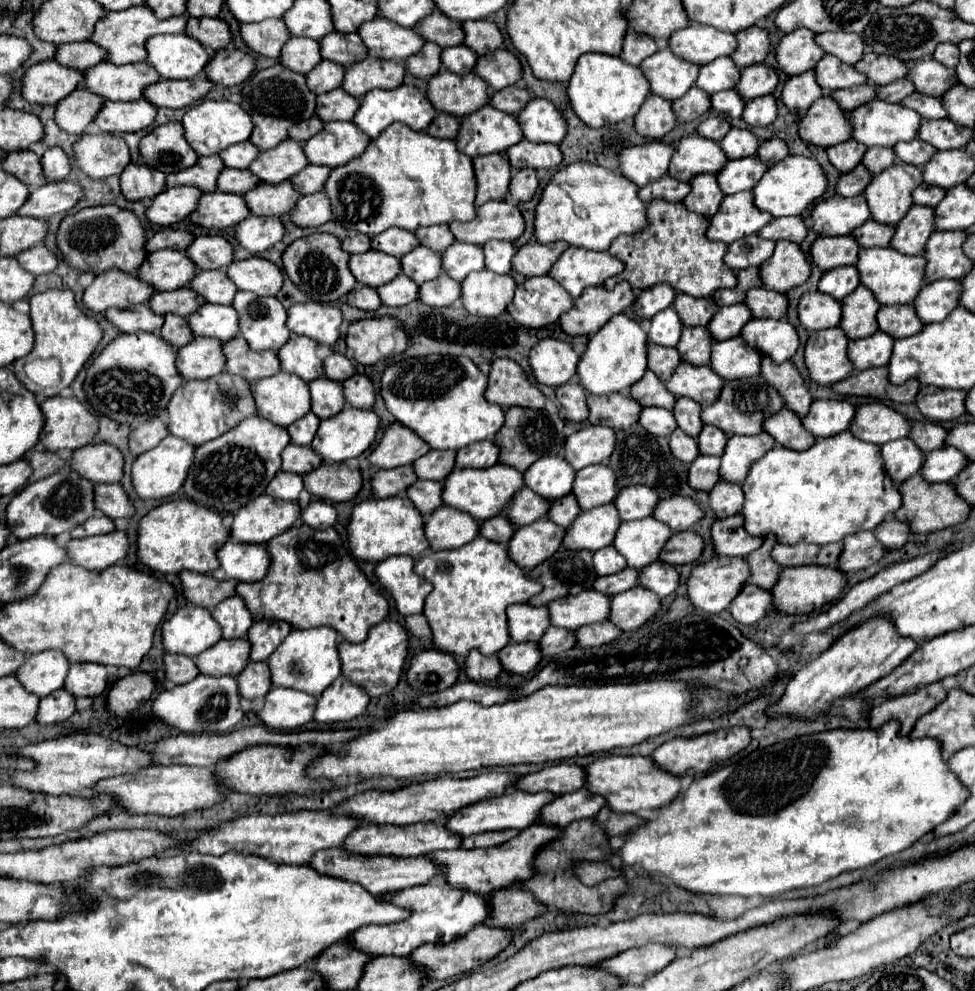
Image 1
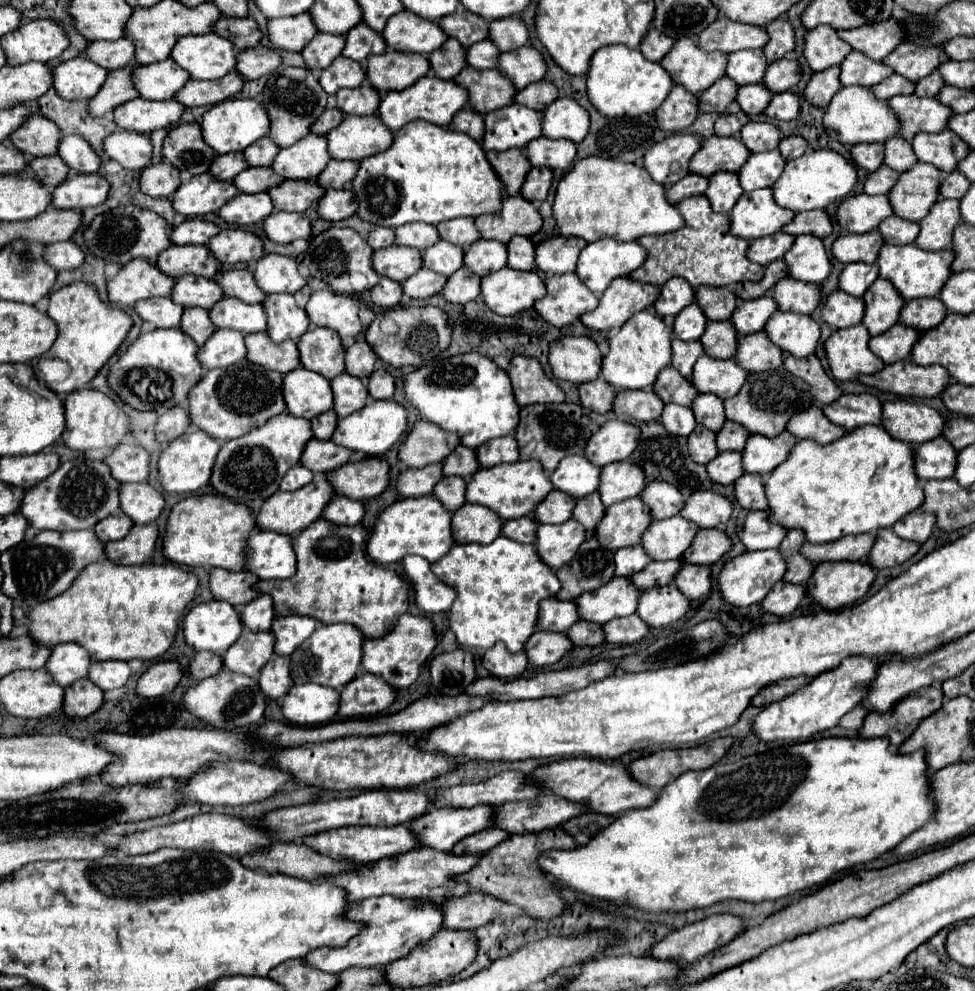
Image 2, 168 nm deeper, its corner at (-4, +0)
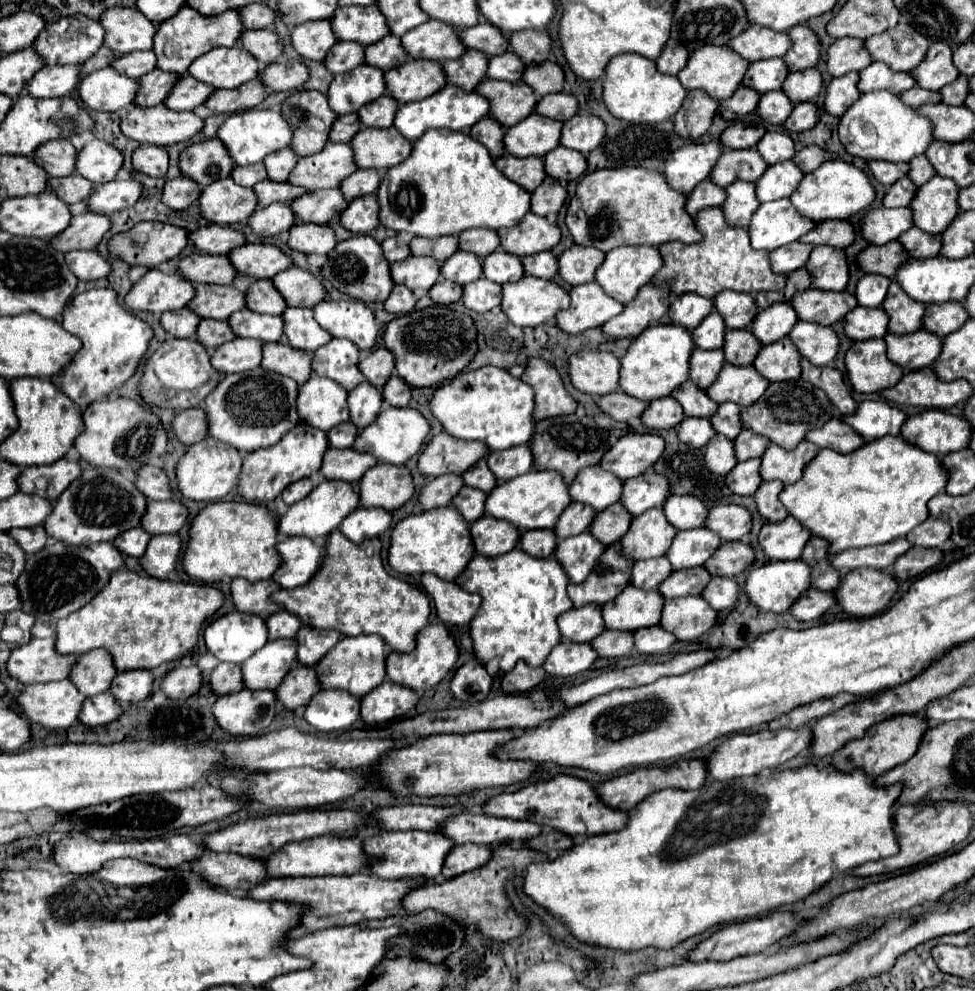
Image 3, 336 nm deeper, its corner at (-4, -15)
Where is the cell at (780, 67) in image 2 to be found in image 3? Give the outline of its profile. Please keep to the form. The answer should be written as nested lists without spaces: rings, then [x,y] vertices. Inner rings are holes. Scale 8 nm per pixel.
[[[805,69],[797,73],[789,73],[789,77],[783,83],[783,91],[791,97],[793,103],[811,101],[815,99],[823,89],[823,77],[819,69]]]

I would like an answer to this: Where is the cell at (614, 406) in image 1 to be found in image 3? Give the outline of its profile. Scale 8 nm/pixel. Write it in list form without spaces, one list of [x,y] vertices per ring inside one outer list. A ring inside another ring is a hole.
[[[673,397],[655,399],[649,403],[649,409],[641,415],[641,421],[651,429],[671,429],[683,421],[683,407]]]

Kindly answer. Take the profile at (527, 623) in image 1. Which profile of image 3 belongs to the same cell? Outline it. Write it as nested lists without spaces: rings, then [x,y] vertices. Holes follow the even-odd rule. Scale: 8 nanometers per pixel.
[[[587,605],[579,609],[569,609],[559,615],[559,629],[563,641],[589,643],[605,631],[603,627],[603,605]]]

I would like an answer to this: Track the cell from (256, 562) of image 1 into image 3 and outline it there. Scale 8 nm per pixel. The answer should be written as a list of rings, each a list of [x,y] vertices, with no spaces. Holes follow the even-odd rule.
[[[287,537],[277,543],[277,551],[283,555],[283,565],[275,571],[273,581],[283,589],[293,589],[311,581],[319,567],[323,567],[325,545],[317,545],[307,537]]]

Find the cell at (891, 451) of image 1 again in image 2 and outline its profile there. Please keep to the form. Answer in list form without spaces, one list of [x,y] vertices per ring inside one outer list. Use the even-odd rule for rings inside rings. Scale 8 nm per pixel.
[[[939,436],[929,442],[917,444],[913,448],[913,458],[915,458],[915,472],[921,482],[931,478],[943,480],[953,476],[957,452],[945,438]]]

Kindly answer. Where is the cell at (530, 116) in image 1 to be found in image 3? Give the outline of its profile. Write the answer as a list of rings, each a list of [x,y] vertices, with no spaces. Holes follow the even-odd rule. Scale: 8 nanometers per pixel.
[[[575,115],[563,125],[561,145],[579,153],[591,153],[605,135],[605,123],[595,115]]]

